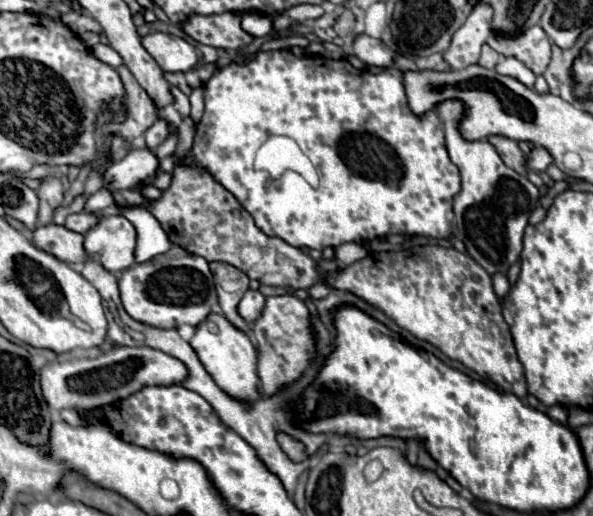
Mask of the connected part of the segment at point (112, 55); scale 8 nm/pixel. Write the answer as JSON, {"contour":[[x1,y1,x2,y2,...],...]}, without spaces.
{"contour":[[95,44,95,46,91,48,91,52,93,52,101,62,105,62,105,64,109,64,109,66,119,66,119,64,123,62,121,56,119,56,113,48,103,46,103,44]]}

